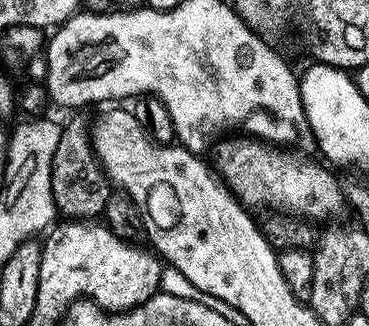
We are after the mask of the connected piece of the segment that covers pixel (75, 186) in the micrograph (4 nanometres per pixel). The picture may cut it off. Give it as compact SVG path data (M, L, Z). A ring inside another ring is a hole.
M74 119L65 124L60 133L60 142L56 145L56 153L52 153L52 197L57 212L70 221L90 221L105 212L105 203L109 199L112 184L106 178L106 172L94 153L91 132Z

